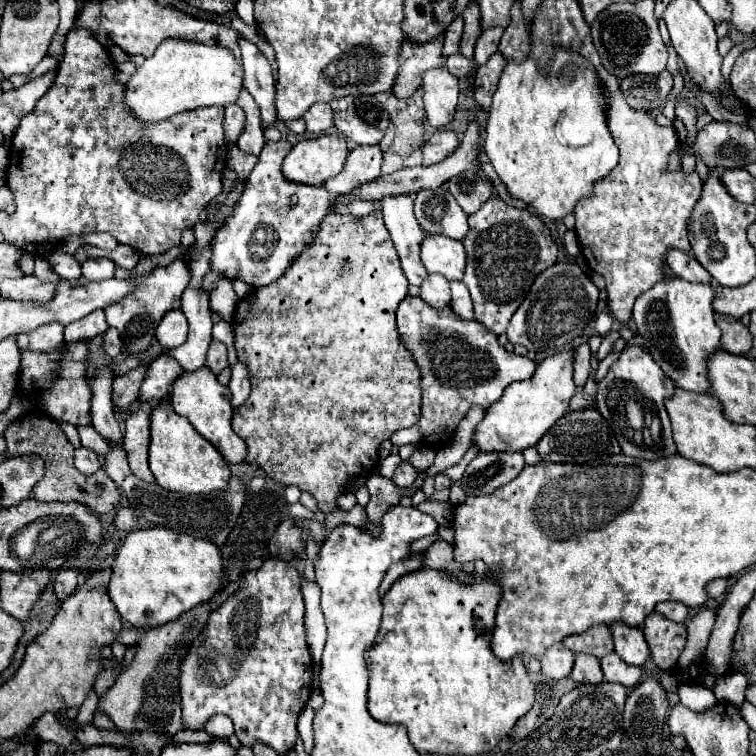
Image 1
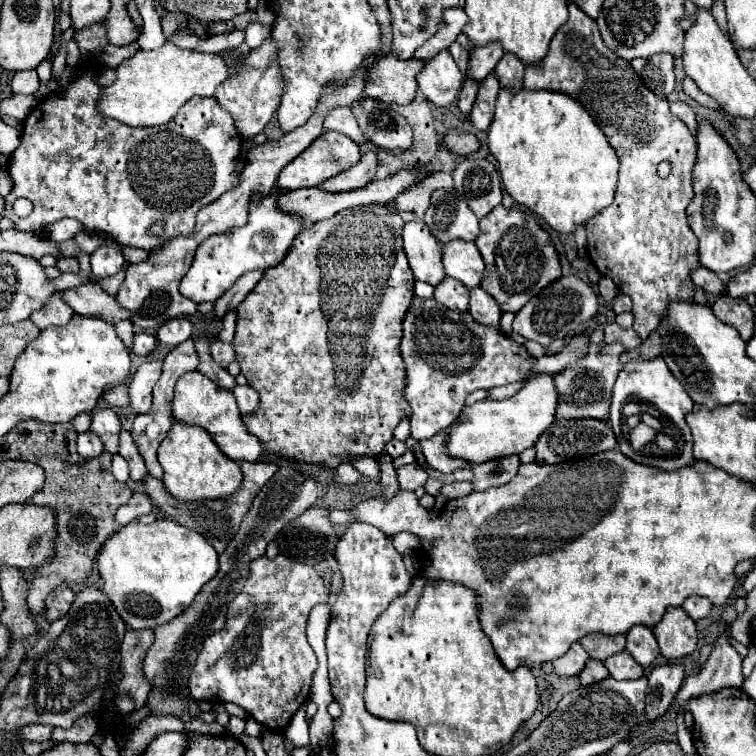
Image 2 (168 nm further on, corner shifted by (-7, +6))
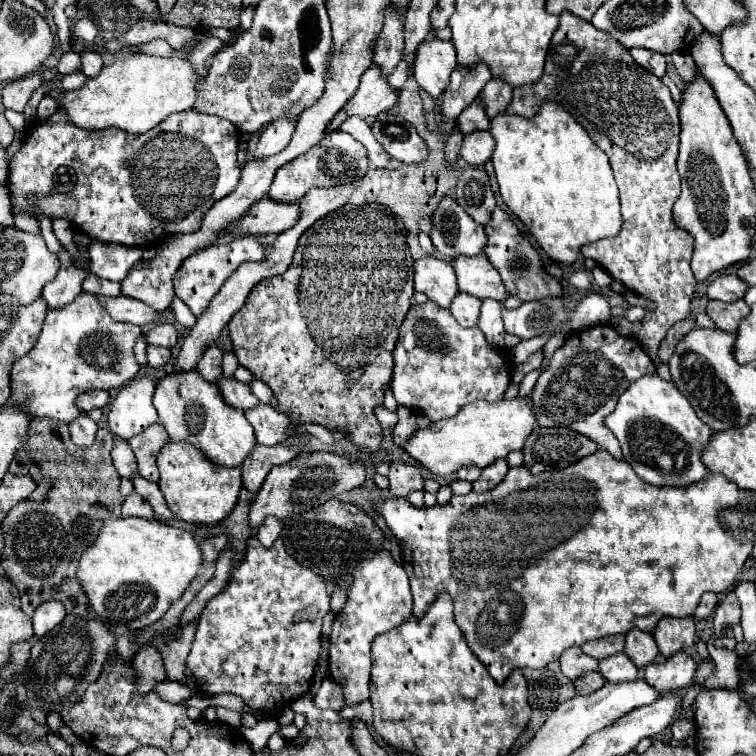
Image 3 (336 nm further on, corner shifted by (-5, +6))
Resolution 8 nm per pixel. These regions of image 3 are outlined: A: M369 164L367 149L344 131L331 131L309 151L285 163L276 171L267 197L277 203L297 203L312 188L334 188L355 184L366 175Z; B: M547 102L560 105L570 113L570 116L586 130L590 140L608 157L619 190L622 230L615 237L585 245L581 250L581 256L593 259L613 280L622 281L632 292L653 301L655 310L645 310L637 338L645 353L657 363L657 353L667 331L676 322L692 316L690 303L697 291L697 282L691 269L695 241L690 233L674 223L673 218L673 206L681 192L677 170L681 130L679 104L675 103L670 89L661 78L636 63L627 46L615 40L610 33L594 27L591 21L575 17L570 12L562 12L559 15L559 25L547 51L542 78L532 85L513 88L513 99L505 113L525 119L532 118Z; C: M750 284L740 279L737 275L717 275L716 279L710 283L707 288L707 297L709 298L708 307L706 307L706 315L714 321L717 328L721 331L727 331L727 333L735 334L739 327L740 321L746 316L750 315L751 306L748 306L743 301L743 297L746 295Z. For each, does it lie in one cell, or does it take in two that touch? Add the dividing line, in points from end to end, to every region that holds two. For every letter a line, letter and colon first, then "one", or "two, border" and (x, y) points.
A: one
B: one
C: two, border (709, 300), (716, 299), (726, 302), (742, 300)

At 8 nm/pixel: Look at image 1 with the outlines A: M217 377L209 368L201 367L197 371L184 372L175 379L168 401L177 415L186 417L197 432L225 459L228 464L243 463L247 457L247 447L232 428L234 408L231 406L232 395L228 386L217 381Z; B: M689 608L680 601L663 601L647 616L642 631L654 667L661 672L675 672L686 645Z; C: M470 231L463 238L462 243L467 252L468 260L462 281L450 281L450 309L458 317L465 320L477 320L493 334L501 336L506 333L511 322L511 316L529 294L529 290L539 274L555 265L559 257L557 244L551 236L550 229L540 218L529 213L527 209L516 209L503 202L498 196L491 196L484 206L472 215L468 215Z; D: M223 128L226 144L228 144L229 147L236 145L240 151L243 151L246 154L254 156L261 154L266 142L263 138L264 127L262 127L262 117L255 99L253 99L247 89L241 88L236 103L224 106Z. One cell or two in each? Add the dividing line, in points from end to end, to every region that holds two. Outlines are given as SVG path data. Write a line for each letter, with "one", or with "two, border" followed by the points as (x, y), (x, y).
A: one
B: two, border (655, 612), (670, 619), (685, 624)
C: two, border (462, 281), (472, 300), (473, 314), (476, 319)
D: two, border (235, 104), (242, 110), (245, 116), (245, 124), (236, 139), (236, 144)

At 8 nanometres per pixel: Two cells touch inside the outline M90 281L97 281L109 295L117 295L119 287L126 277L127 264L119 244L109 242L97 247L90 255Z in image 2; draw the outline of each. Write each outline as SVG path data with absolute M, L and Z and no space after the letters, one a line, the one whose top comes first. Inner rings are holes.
M109 242L97 247L90 255L91 276L99 279L108 278L120 271L120 268L126 264L119 244Z
M124 264L122 268L120 268L120 271L118 273L115 273L115 275L112 275L108 278L102 278L99 279L97 277L90 276L90 281L97 281L103 289L109 294L109 295L117 295L119 287L122 285L122 282L124 281L124 278L126 277L126 271L127 271L127 264Z

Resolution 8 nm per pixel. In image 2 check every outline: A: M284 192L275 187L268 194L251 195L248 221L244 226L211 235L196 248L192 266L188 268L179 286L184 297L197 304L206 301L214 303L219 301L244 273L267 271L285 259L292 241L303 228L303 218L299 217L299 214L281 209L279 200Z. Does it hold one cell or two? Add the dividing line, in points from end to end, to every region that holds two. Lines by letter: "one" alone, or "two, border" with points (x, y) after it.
A: one

